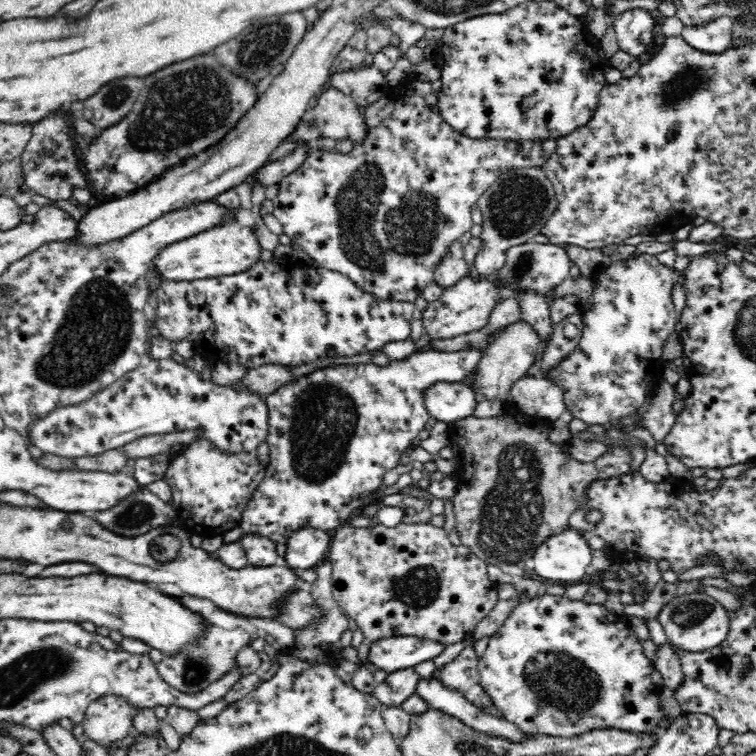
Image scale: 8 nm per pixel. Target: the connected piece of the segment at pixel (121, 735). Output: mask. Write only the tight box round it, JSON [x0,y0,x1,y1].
[84,695,138,746]

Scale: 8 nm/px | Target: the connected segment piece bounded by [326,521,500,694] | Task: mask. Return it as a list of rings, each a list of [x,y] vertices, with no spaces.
[[[401,521],[394,527],[378,523],[373,527],[362,528],[344,524],[337,528],[326,558],[333,570],[332,600],[336,601],[353,626],[363,634],[363,641],[357,648],[357,656],[362,665],[354,672],[351,683],[359,692],[366,694],[374,694],[376,688],[373,672],[365,666],[374,641],[391,636],[419,636],[444,645],[464,643],[500,600],[497,583],[490,580],[486,572],[486,562],[467,546],[454,545],[448,539],[446,530],[432,523],[408,524]]]

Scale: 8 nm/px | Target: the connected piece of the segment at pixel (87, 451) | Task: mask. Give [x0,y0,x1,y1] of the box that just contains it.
[26,359,269,456]

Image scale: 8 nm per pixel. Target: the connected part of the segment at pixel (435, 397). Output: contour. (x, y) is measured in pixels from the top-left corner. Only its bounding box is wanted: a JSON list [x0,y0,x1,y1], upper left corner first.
[424,382,478,423]

